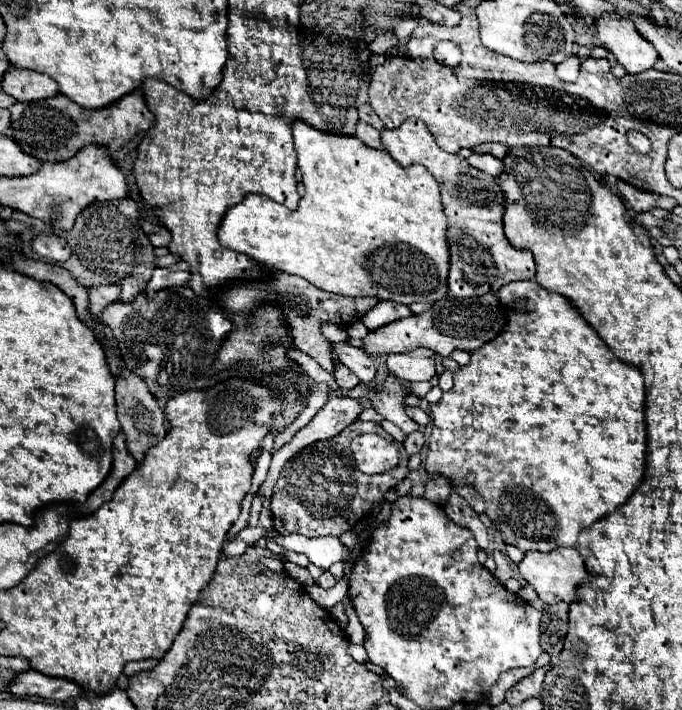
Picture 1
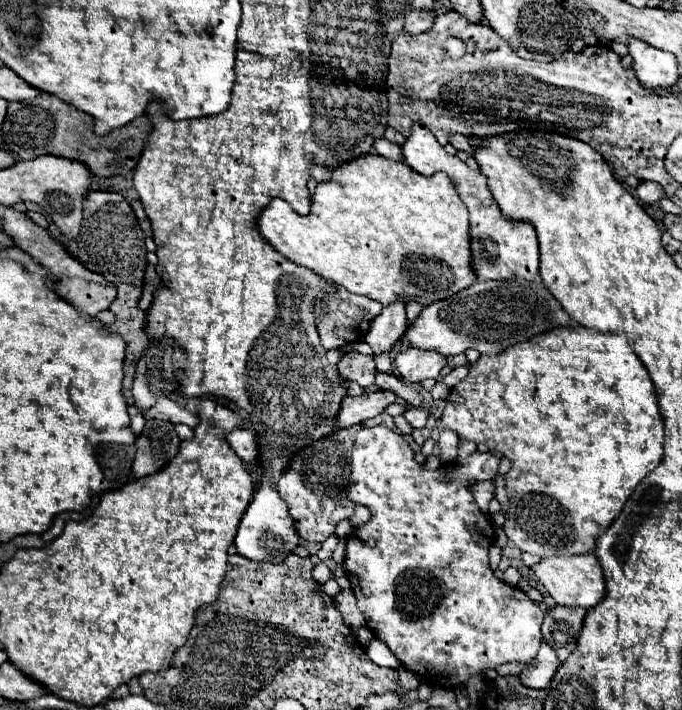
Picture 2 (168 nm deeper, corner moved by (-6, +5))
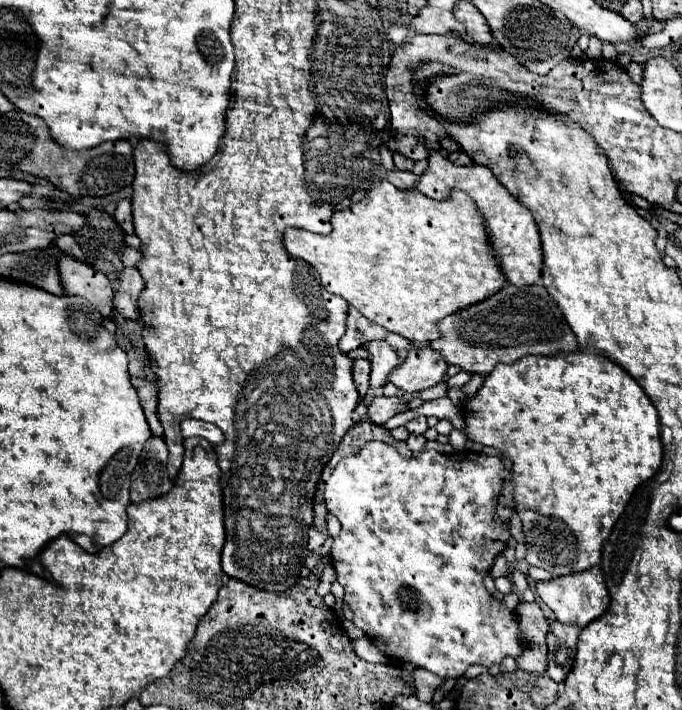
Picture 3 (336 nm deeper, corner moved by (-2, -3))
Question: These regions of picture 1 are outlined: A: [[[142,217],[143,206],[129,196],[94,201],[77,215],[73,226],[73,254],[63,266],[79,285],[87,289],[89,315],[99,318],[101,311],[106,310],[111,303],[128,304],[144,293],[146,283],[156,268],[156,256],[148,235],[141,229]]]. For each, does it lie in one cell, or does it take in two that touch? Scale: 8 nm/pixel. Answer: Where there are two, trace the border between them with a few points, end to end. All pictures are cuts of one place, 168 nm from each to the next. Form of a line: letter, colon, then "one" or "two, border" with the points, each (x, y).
A: two, border (86, 288), (92, 285), (116, 284), (121, 289), (117, 297), (118, 301)

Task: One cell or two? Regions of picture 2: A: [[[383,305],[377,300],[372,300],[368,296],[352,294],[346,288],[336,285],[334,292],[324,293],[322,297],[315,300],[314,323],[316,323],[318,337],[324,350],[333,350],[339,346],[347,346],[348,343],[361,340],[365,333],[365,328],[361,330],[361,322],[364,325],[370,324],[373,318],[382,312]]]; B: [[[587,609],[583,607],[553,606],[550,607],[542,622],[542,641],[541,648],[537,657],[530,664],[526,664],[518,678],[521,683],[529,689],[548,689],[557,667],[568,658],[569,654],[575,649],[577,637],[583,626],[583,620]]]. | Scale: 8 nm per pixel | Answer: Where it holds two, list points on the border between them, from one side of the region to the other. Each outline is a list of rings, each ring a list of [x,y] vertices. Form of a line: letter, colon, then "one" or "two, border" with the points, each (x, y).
A: one
B: two, border (543, 642), (555, 652), (558, 659), (562, 662)

